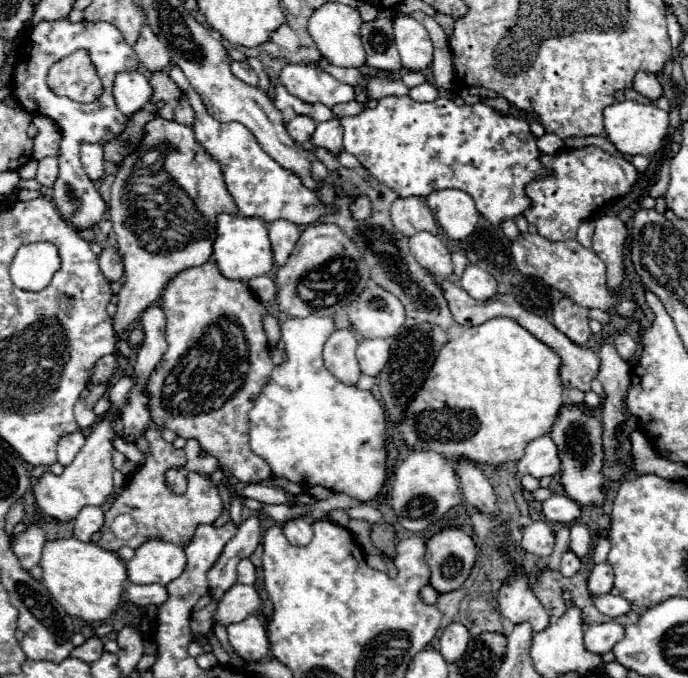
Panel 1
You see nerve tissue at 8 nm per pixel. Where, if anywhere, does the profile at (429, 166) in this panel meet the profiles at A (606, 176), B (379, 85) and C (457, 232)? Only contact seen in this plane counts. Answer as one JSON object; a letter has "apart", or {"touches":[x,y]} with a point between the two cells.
{"A":{"touches":[532,179]},"B":{"touches":[393,95]},"C":{"touches":[463,191]}}

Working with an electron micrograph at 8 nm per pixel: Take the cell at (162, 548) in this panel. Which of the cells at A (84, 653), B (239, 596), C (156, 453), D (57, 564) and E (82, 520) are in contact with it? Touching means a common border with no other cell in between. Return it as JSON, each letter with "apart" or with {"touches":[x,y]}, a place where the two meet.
{"A":"apart","B":"apart","C":{"touches":[159,539]},"D":{"touches":[125,572]},"E":"apart"}

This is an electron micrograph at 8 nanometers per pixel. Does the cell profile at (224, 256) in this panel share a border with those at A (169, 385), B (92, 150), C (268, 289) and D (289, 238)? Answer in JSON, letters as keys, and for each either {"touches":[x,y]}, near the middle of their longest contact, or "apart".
{"A":{"touches":[224,275]},"B":"apart","C":{"touches":[257,275]},"D":{"touches":[271,244]}}

